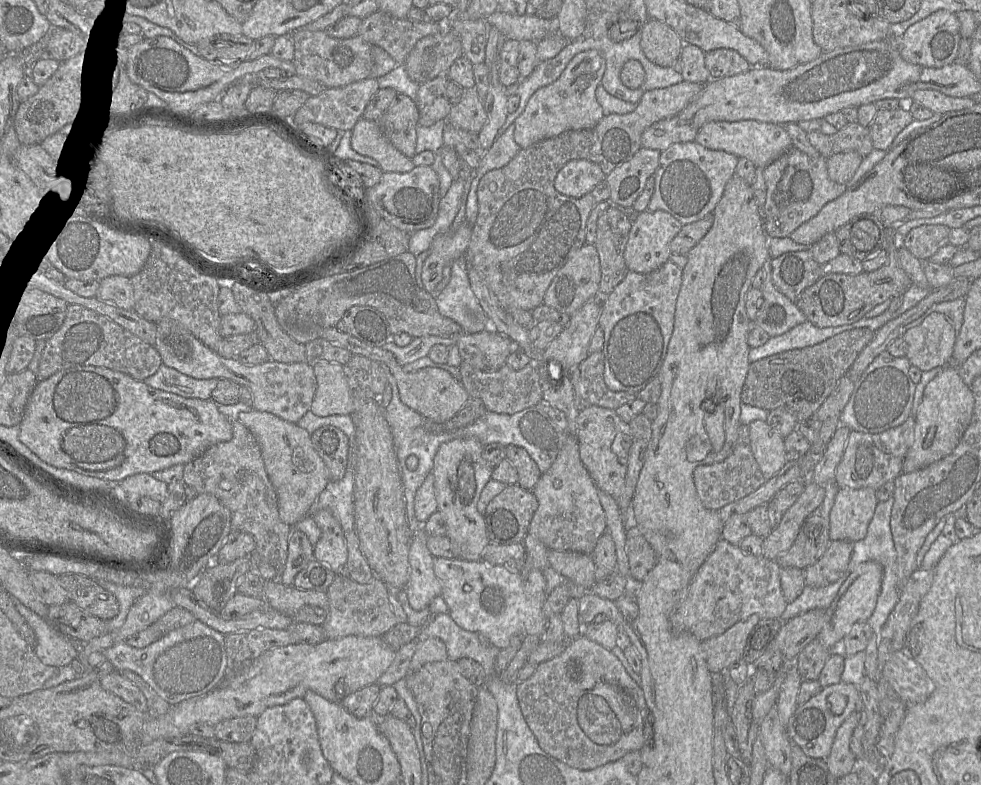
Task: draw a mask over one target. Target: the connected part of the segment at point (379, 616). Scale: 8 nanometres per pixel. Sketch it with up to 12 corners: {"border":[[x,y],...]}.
{"border":[[336,574],[326,639],[382,637],[398,624],[389,588]]}

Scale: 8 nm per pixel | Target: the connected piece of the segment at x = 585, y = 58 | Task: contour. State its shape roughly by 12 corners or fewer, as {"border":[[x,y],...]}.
{"border":[[595,49],[575,55],[514,121],[521,149],[594,128],[606,68]]}

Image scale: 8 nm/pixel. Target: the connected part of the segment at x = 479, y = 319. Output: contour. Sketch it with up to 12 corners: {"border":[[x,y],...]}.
{"border":[[465,256],[451,264],[451,279],[435,298],[440,314],[464,333],[490,320],[468,278]]}

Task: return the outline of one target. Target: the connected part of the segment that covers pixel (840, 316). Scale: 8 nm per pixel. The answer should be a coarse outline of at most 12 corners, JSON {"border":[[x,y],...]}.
{"border":[[895,228],[888,259],[857,275],[832,273],[795,303],[816,327],[862,319],[912,284],[899,266]]}

